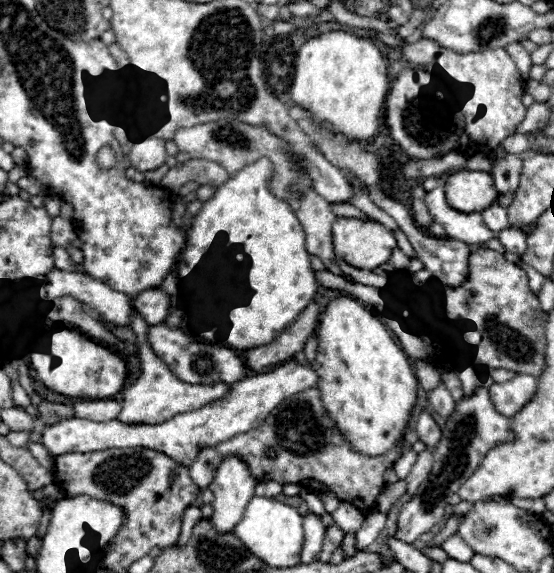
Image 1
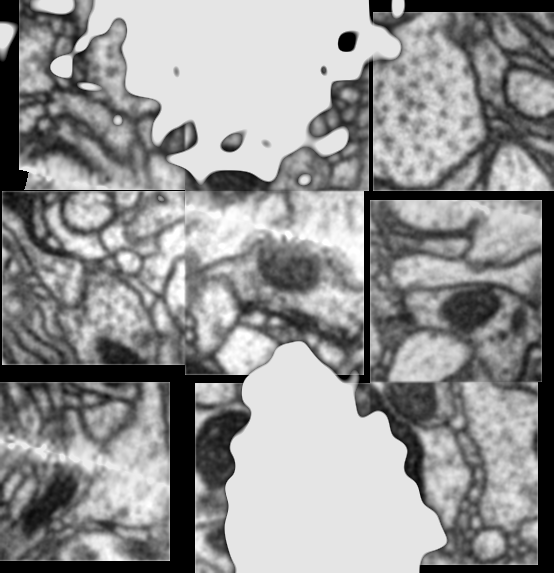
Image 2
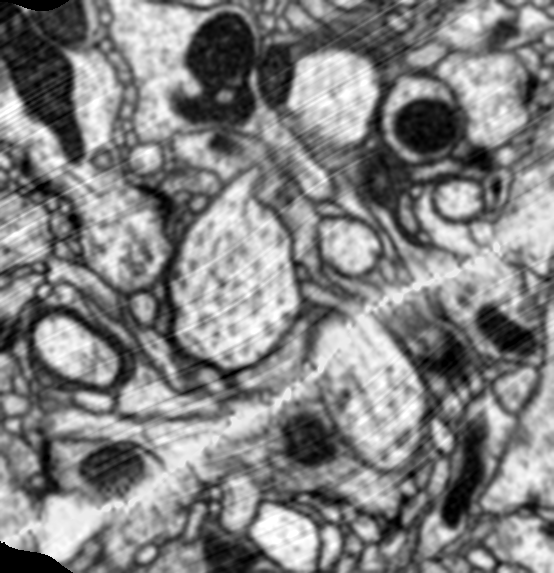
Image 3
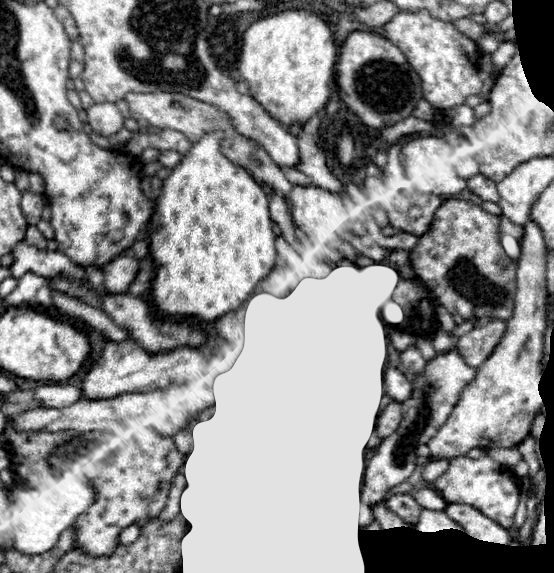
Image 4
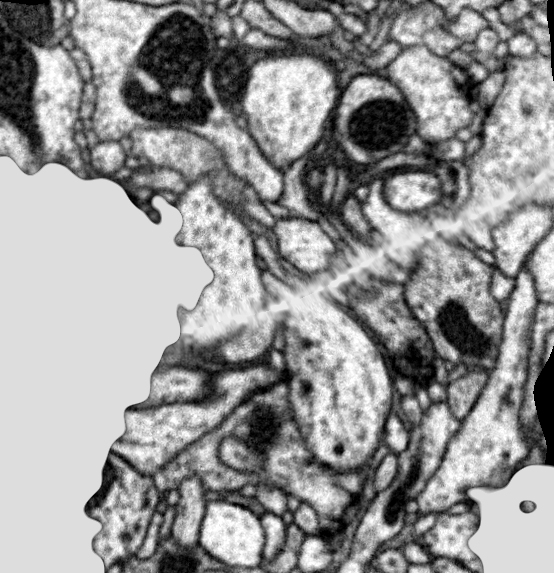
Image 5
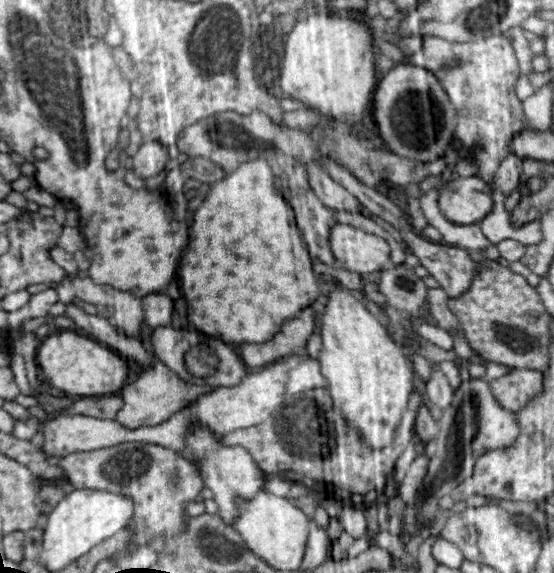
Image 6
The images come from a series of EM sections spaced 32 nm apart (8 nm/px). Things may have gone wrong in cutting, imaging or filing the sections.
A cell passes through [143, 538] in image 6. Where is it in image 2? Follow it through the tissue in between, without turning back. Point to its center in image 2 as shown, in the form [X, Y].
[502, 327]

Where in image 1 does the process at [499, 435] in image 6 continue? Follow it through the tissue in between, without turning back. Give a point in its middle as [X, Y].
[476, 428]

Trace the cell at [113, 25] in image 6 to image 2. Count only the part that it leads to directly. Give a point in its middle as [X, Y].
[458, 422]

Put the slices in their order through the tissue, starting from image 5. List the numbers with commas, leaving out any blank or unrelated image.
5, 4, 3, 1, 2, 6

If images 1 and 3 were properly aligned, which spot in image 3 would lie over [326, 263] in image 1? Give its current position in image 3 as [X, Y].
[313, 272]

